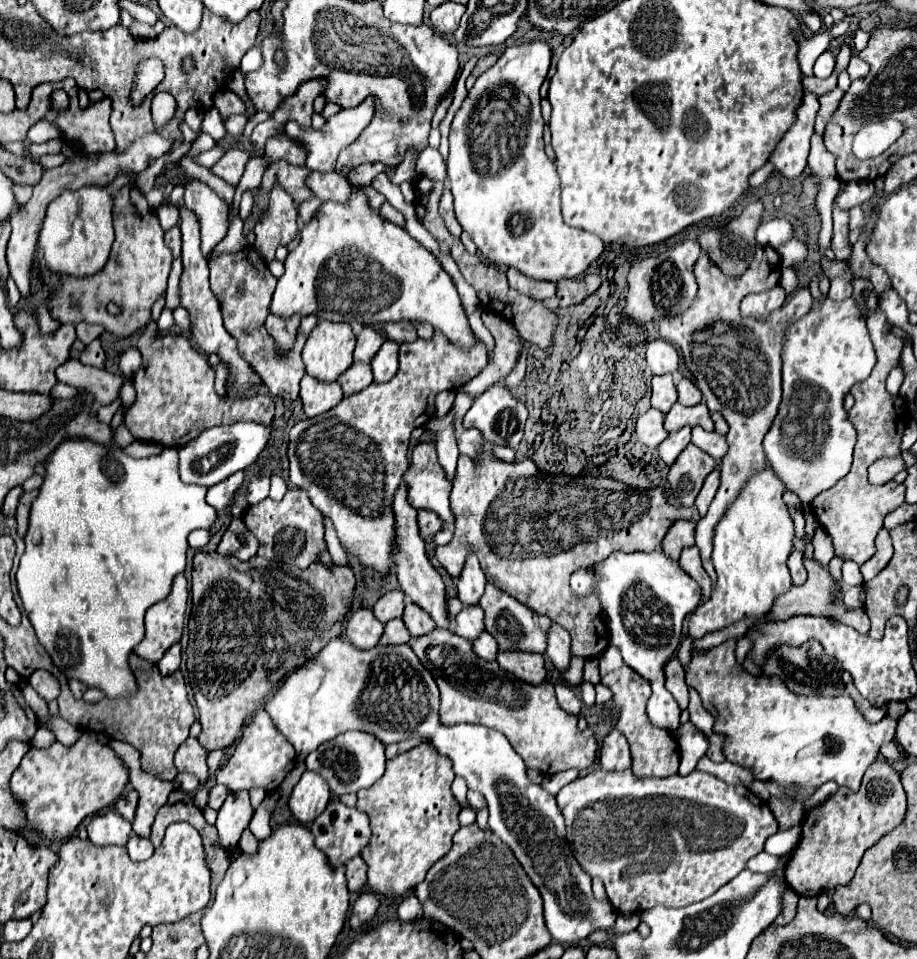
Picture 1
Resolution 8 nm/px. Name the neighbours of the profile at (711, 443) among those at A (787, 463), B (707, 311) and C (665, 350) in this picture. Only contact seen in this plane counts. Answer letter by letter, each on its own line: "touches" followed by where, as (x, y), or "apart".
A: apart
B: touches (727, 449)
C: apart

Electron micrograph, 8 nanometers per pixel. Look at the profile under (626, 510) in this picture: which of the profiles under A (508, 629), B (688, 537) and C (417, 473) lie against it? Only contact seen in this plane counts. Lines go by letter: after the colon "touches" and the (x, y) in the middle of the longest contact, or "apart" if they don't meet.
A: touches (520, 602)
B: touches (672, 524)
C: touches (449, 504)

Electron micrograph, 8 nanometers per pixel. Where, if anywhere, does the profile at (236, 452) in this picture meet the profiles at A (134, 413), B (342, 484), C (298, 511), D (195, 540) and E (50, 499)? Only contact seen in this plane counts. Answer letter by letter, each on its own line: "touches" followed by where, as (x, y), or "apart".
A: touches (225, 425)
B: apart
C: apart
D: apart
E: touches (180, 476)

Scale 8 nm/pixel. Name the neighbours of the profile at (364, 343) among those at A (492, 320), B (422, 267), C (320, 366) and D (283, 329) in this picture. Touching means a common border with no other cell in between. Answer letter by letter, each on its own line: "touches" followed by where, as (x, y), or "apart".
A: apart
B: touches (369, 326)
C: touches (354, 347)
D: apart

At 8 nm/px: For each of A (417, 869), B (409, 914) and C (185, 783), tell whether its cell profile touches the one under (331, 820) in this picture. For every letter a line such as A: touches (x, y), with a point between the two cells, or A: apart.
A: touches (369, 827)
B: apart
C: apart

